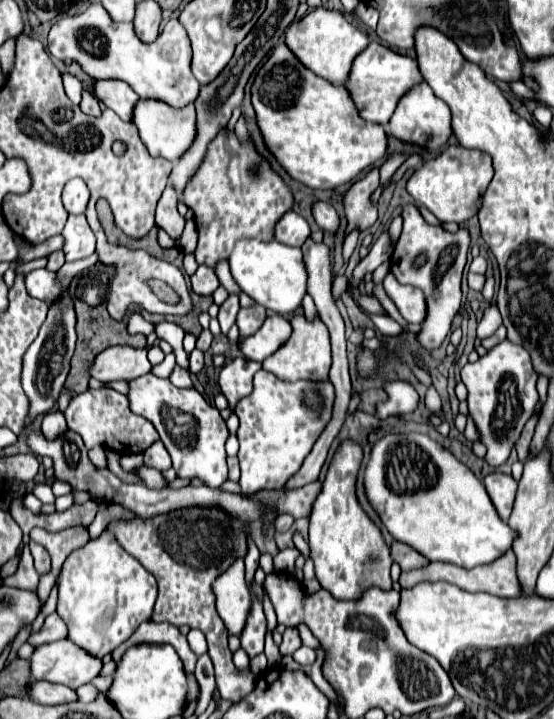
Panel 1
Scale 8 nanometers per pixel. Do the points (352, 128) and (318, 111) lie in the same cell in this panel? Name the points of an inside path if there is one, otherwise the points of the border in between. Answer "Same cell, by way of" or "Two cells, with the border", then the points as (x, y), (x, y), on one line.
Same cell, by way of (334, 117)

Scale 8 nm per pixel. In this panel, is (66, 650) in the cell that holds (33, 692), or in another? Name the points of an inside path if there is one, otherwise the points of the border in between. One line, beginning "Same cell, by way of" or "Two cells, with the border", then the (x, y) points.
Two cells, with the border (33, 680), (44, 680), (49, 681), (50, 683), (67, 685), (68, 687), (77, 690)

